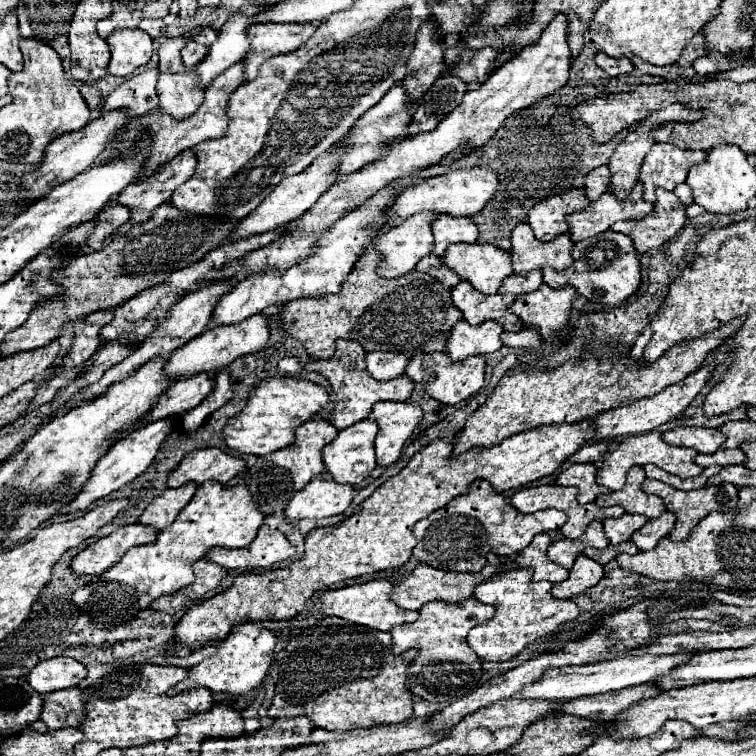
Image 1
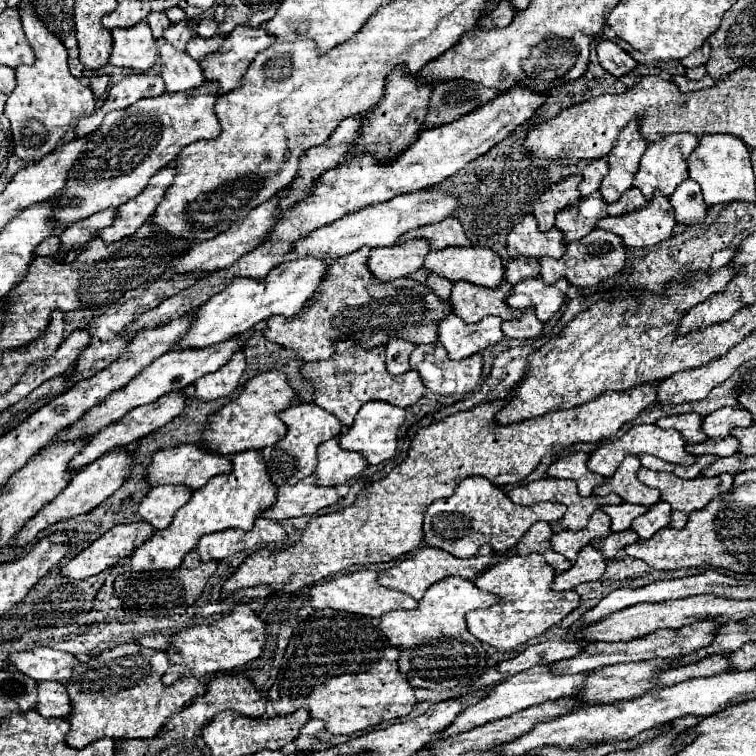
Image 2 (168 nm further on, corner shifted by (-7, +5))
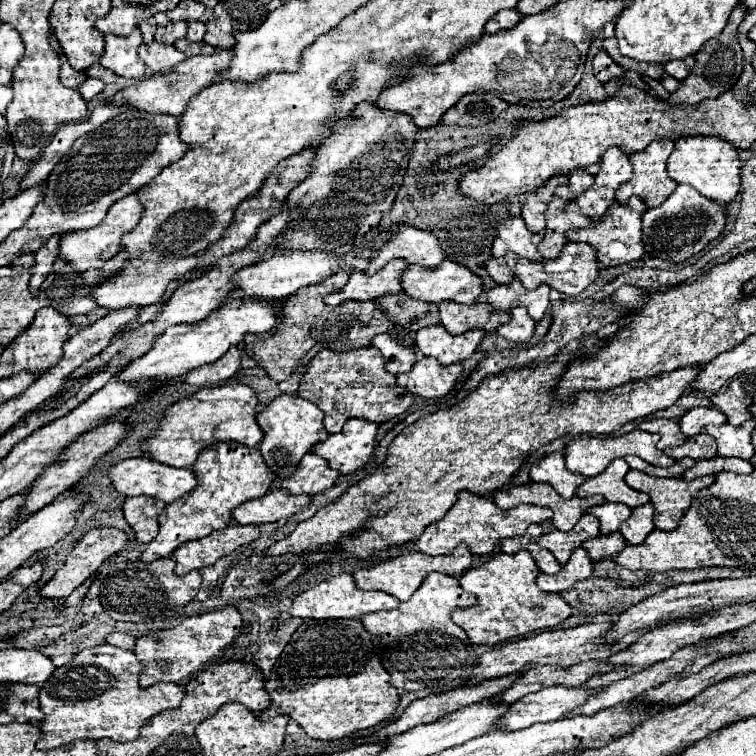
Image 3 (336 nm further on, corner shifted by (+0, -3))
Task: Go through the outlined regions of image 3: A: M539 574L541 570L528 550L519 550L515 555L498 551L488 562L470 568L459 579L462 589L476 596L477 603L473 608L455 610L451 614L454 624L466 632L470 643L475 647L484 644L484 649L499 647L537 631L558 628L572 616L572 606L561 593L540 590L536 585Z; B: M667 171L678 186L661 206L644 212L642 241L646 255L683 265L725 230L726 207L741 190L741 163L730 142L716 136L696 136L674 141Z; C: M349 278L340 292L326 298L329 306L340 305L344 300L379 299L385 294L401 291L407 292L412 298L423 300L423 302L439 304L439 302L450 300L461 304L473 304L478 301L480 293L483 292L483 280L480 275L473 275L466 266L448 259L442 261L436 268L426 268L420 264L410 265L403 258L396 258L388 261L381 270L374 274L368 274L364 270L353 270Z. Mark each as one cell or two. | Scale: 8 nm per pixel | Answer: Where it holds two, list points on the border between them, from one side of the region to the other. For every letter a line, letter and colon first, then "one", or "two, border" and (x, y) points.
A: one
B: two, border (678, 184), (687, 183), (708, 199), (725, 207)
C: two, border (411, 265), (400, 278), (403, 290)

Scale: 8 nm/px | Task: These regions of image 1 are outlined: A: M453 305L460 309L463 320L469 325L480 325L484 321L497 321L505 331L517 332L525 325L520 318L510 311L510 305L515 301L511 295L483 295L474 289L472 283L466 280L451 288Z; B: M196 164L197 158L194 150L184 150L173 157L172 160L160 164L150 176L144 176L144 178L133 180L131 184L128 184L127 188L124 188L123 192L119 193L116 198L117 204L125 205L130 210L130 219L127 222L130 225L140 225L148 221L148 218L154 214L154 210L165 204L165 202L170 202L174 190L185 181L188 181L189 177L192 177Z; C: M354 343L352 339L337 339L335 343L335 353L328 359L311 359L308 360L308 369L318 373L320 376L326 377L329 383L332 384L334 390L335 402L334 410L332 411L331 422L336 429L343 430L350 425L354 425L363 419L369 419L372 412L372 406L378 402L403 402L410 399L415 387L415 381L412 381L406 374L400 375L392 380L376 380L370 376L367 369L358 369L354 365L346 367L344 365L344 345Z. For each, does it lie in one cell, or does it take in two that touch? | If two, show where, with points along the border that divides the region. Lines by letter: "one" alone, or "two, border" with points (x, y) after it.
A: one
B: one
C: one

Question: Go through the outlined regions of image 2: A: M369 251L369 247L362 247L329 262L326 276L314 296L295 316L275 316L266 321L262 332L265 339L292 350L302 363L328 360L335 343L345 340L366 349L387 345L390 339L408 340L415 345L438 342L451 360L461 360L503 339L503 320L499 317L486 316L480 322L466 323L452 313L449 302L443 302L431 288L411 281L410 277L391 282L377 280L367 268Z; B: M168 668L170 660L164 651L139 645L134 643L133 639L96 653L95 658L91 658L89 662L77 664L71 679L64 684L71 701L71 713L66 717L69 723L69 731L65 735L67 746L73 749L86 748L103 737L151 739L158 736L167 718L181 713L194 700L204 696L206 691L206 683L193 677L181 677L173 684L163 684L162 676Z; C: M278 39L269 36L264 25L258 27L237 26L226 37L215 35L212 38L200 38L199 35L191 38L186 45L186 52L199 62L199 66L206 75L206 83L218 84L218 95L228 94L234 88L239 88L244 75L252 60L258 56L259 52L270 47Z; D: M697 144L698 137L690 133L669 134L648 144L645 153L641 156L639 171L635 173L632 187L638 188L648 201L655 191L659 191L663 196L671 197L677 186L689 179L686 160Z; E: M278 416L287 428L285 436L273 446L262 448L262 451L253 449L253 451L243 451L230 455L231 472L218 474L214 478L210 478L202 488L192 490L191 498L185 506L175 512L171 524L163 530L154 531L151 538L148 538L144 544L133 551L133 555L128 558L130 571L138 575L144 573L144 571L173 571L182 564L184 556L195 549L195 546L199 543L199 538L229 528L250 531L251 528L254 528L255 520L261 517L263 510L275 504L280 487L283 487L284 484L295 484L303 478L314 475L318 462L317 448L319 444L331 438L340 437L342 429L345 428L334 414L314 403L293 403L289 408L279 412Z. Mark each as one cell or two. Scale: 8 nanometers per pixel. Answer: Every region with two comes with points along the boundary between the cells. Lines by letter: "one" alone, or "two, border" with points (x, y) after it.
A: two, border (452, 313), (449, 313), (436, 325), (438, 341)
B: one
C: two, border (224, 37), (222, 43), (216, 49), (197, 60)
D: one
E: two, border (262, 451), (261, 455), (266, 472), (270, 477), (271, 483), (277, 489)

